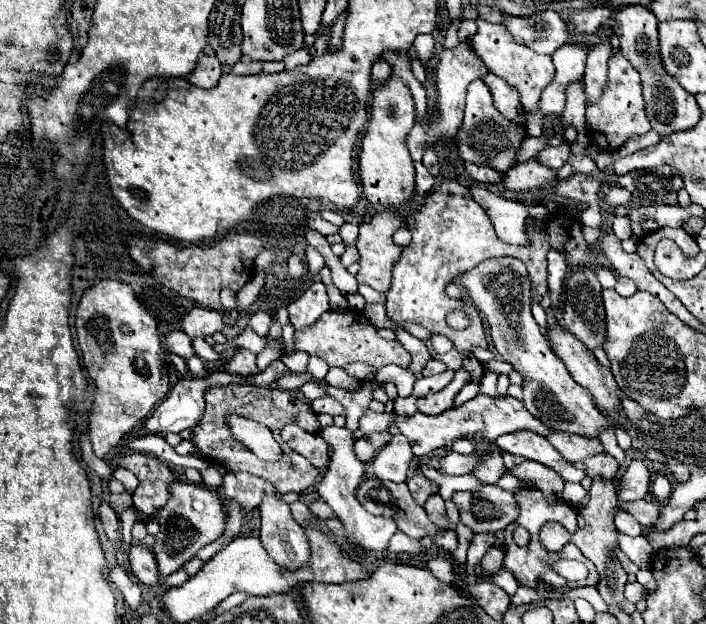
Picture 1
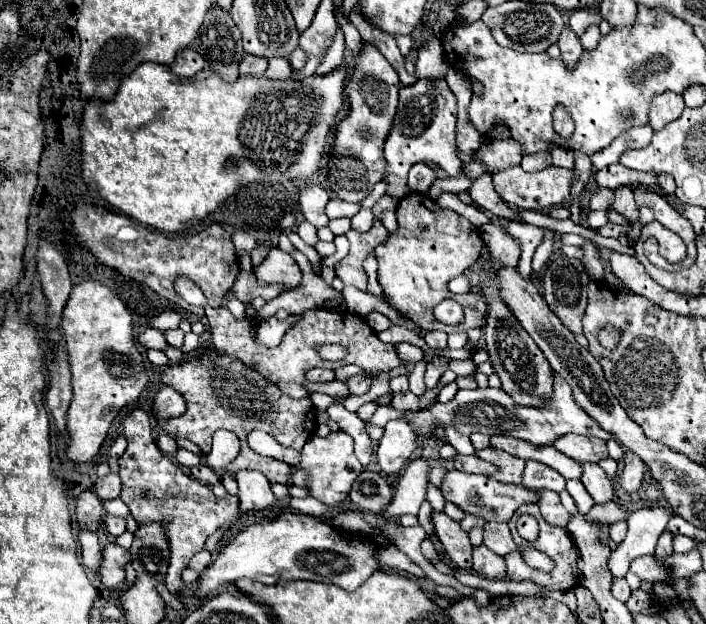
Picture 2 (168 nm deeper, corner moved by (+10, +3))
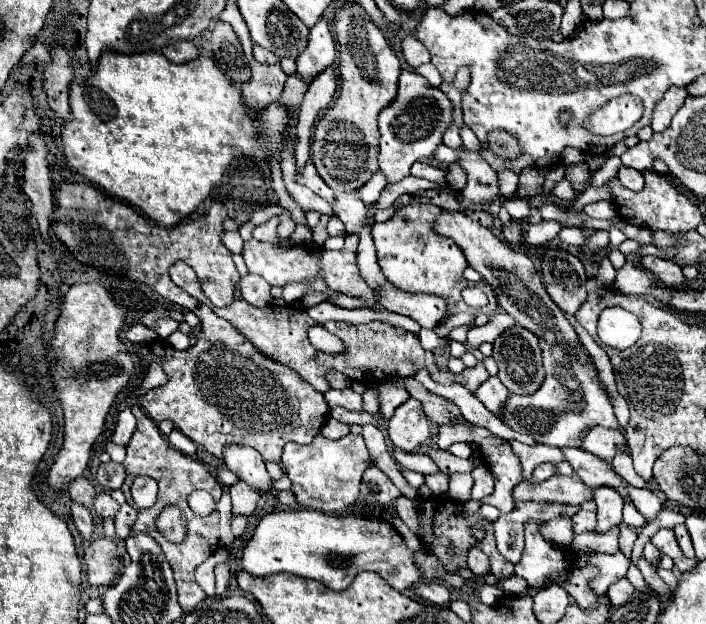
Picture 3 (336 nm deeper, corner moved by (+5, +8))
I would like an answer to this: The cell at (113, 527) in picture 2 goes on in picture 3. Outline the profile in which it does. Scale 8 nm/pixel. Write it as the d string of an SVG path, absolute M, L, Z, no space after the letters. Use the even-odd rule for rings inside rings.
M99 492L99 496L93 500L93 510L99 514L99 516L109 516L113 518L119 510L119 504L107 494L107 492Z

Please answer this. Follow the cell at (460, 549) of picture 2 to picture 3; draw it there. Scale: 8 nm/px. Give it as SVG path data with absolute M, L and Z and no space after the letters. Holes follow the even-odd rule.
M471 548L469 550L469 556L467 556L467 564L469 564L469 570L477 576L485 576L491 572L491 566L489 566L489 558L481 552L481 548Z

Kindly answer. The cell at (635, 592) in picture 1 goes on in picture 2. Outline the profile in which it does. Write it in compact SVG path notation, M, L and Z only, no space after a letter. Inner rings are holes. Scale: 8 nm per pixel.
M614 579L614 585L612 585L612 593L618 601L626 603L630 599L630 587L626 583L626 579Z

